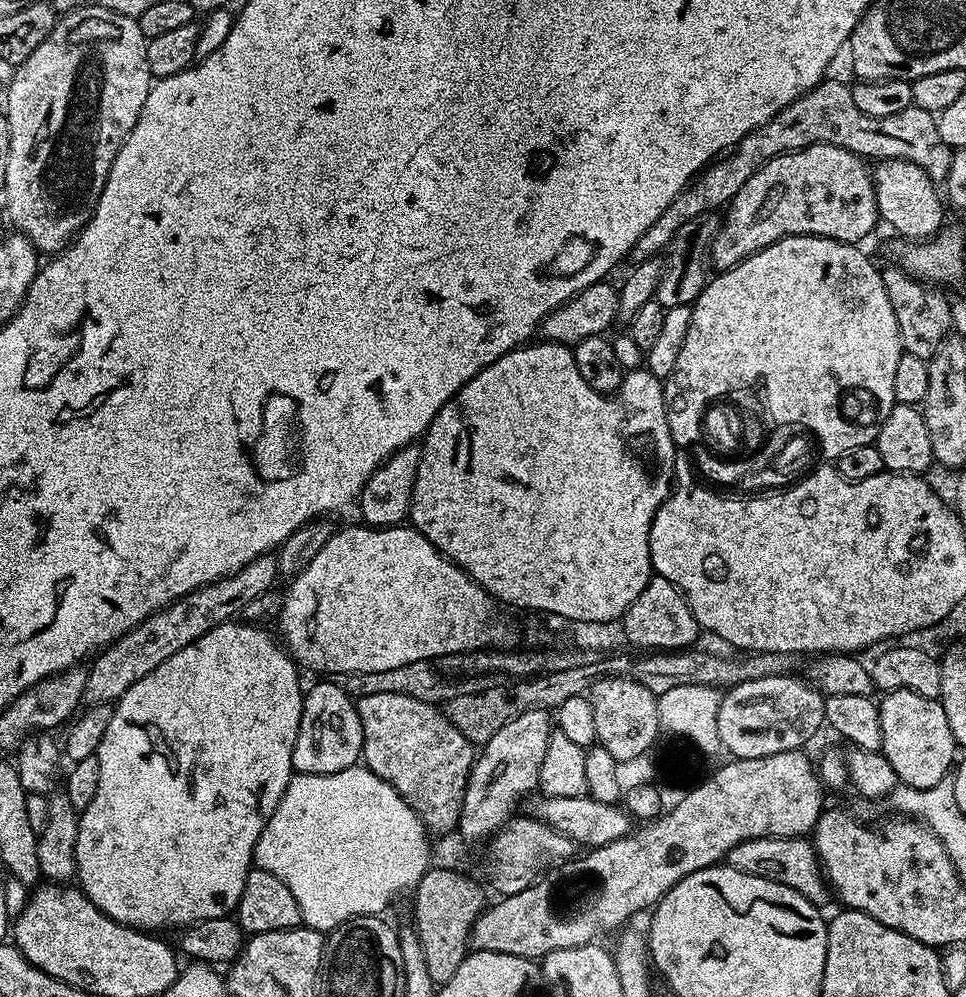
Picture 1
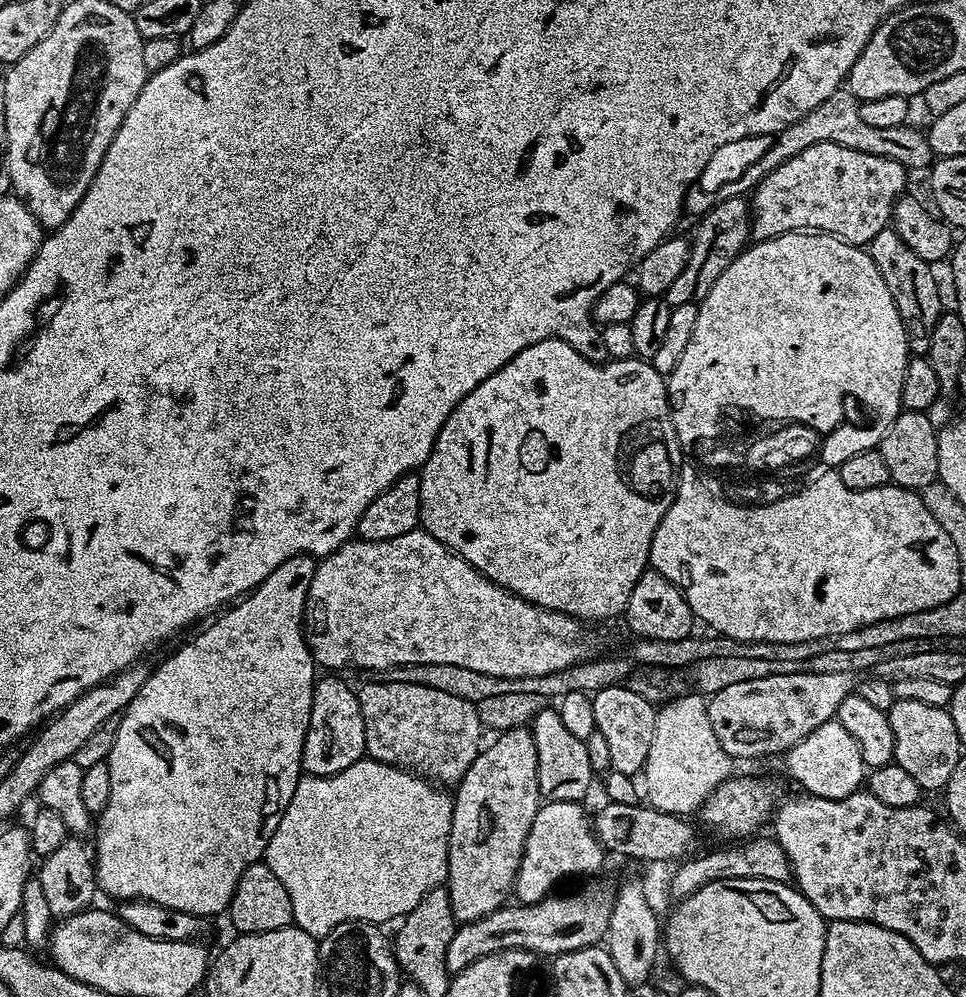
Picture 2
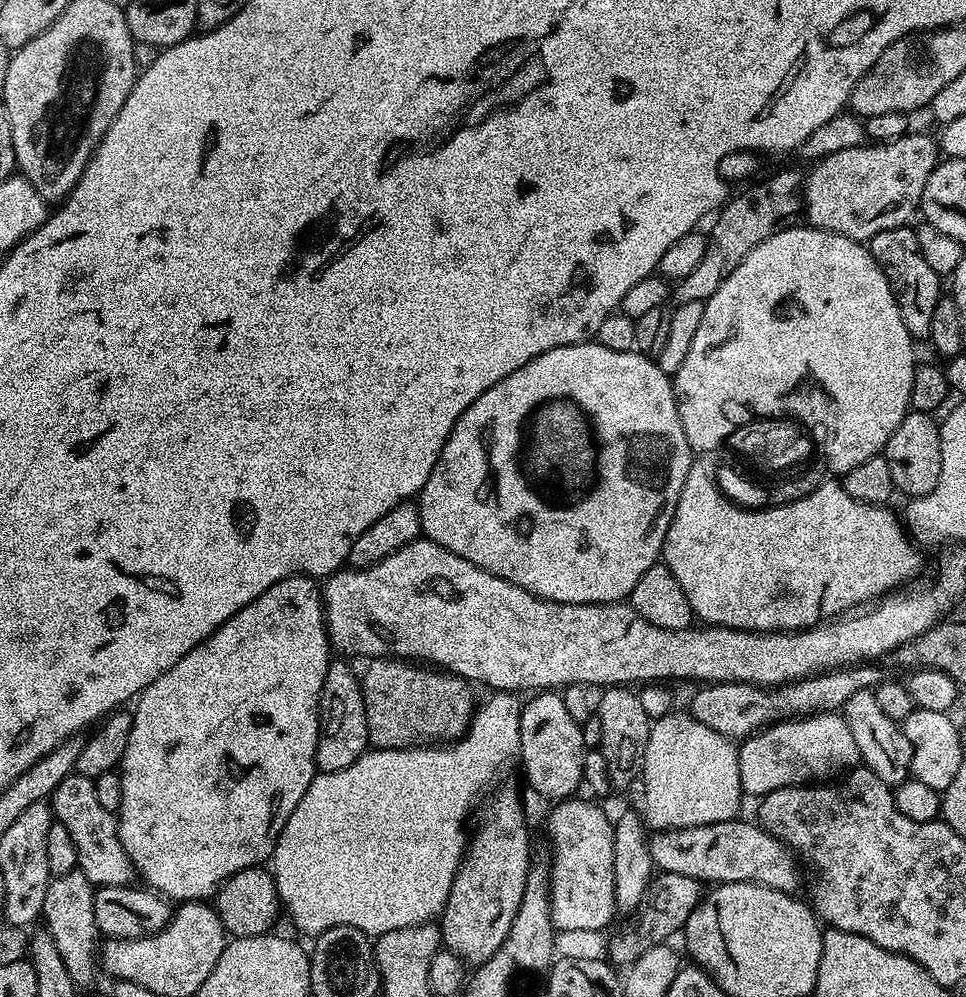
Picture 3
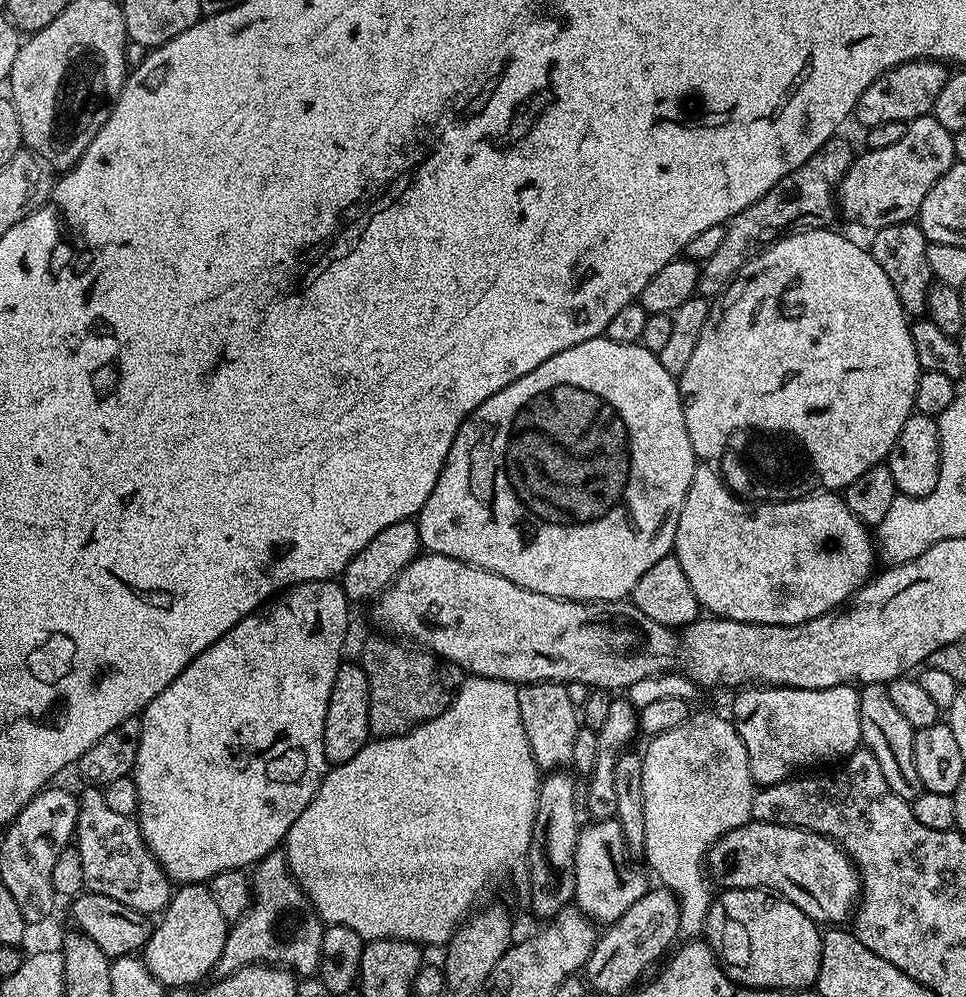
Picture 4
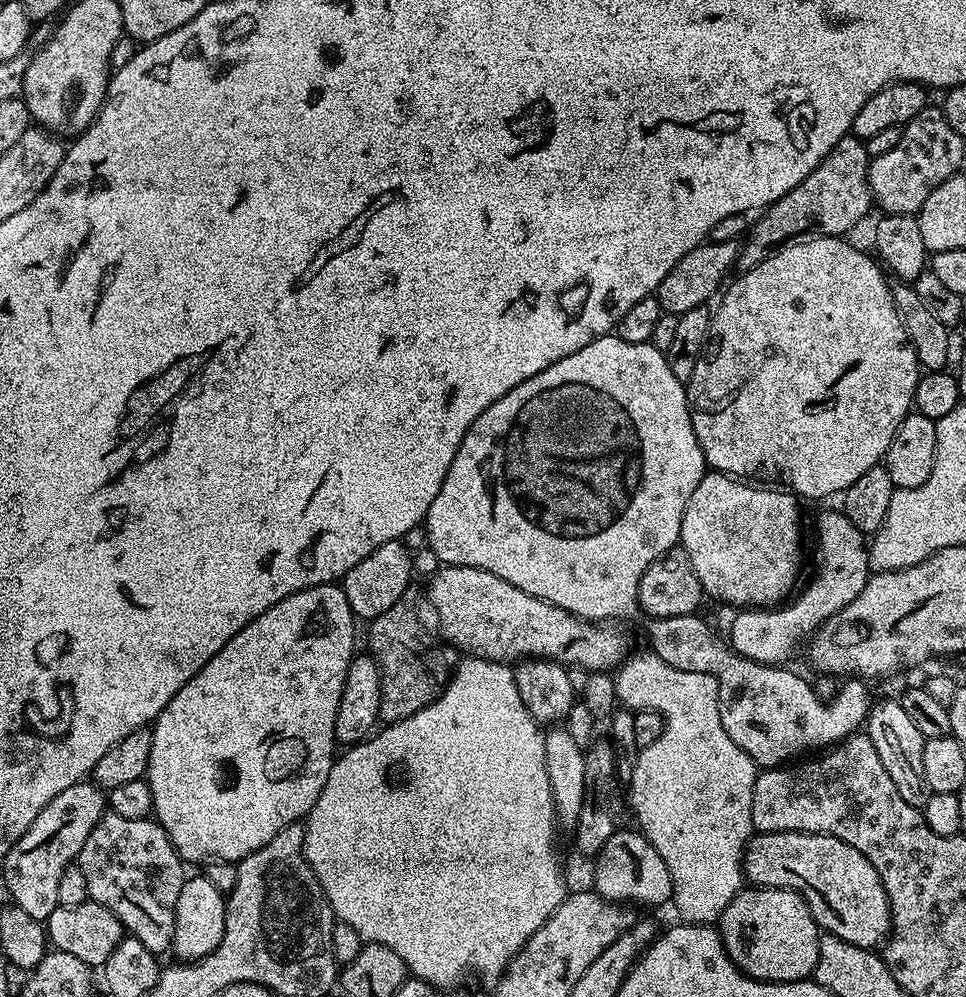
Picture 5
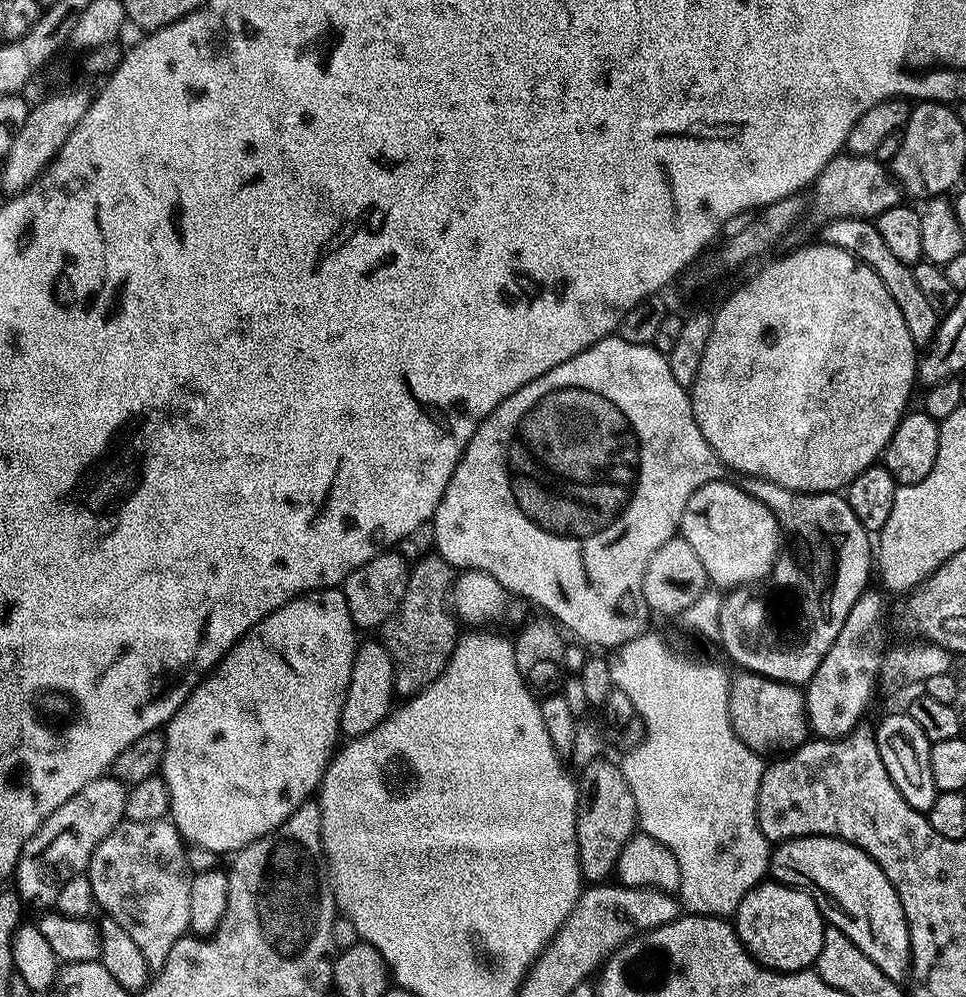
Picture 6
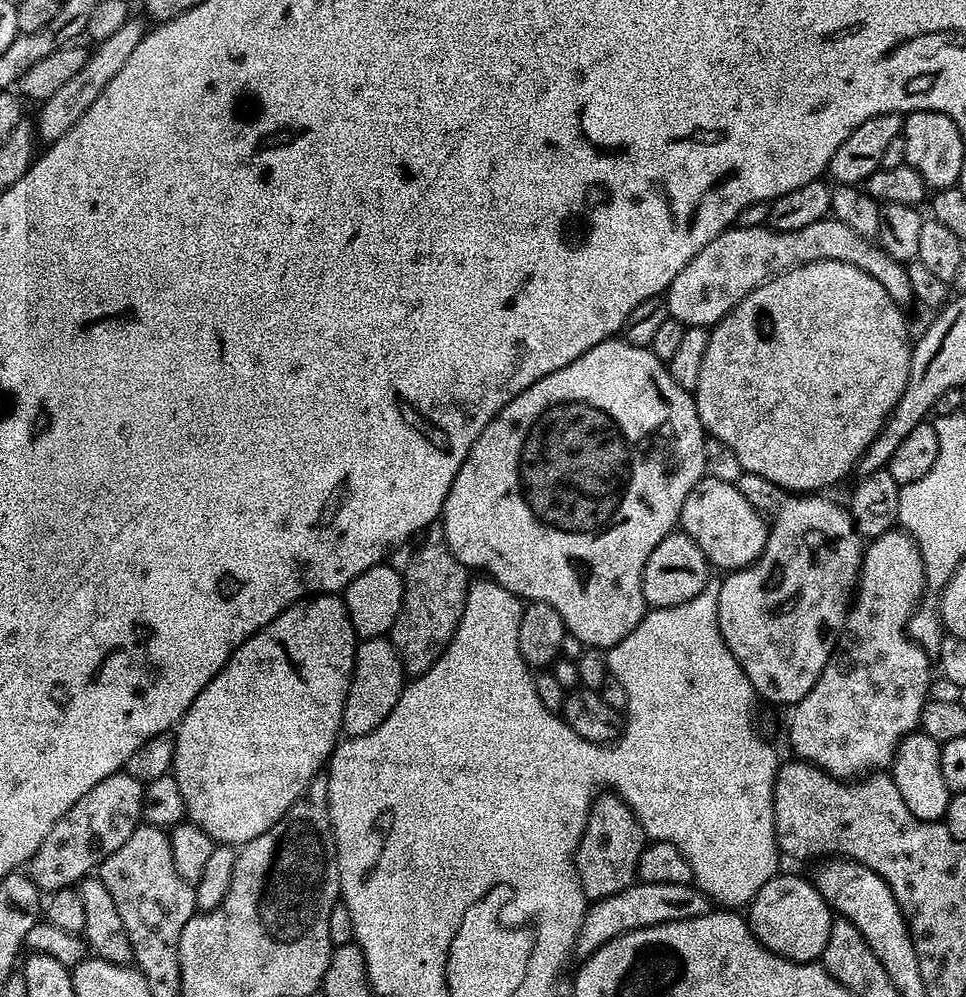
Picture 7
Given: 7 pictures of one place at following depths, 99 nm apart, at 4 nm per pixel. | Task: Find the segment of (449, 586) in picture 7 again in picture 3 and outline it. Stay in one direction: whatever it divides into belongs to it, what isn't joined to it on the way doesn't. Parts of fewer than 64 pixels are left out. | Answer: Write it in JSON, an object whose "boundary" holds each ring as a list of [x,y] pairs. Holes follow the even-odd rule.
{"boundary":[[[372,658],[367,664],[368,669],[360,676],[360,689],[366,706],[368,743],[372,748],[432,746],[437,742],[451,742],[473,727],[473,689],[469,681],[463,680],[461,676],[453,676],[447,670],[437,670],[432,666],[417,666],[399,658]]]}

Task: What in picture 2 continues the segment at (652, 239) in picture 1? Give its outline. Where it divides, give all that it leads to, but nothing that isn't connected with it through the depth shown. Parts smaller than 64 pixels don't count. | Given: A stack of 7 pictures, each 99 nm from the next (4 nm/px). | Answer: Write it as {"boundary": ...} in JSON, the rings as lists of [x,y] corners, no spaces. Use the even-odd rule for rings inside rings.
{"boundary":[[[838,90],[834,94],[830,94],[830,98],[826,98],[826,102],[822,102],[822,106],[814,106],[814,110],[810,110],[810,114],[798,118],[798,122],[794,122],[786,130],[779,132],[769,143],[773,144],[761,154],[760,160],[754,161],[741,176],[734,177],[729,184],[722,185],[714,194],[715,199],[725,200],[731,196],[744,196],[751,193],[760,185],[762,178],[766,178],[766,174],[770,174],[770,170],[782,166],[782,162],[794,158],[794,154],[802,154],[802,150],[806,150],[806,146],[818,142],[834,142],[838,146],[846,146],[850,150],[862,150],[862,154],[885,156],[898,162],[905,170],[924,167],[927,169],[934,160],[933,150],[928,145],[927,135],[912,127],[903,124],[902,126],[890,126],[890,130],[874,130],[874,126],[862,122],[862,114],[856,97],[847,90]]]}

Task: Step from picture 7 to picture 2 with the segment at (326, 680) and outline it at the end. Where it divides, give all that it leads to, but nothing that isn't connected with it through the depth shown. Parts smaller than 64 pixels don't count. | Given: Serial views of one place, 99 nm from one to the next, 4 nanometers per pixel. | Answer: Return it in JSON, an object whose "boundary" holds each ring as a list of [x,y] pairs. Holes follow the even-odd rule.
{"boundary":[[[307,554],[286,558],[278,570],[270,573],[270,578],[263,580],[239,602],[221,611],[205,632],[186,641],[173,656],[166,657],[157,668],[153,667],[134,702],[130,702],[130,706],[124,709],[118,734],[114,734],[114,746],[106,761],[110,770],[110,802],[106,802],[94,824],[96,882],[103,895],[105,892],[113,896],[116,902],[149,900],[158,906],[182,910],[195,916],[216,918],[219,912],[220,915],[227,913],[228,904],[238,886],[238,878],[242,878],[244,871],[263,857],[274,830],[278,830],[278,822],[282,822],[286,806],[290,806],[290,798],[294,798],[294,790],[302,775],[300,759],[306,742],[306,730],[310,726],[310,706],[318,679],[318,665],[304,637],[304,607],[316,566],[317,561]]]}

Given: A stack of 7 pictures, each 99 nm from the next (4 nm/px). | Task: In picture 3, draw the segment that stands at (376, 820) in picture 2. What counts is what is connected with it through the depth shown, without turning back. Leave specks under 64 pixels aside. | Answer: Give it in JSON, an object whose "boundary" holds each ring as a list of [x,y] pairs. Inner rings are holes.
{"boundary":[[[496,692],[489,696],[492,697],[481,708],[480,705],[478,708],[478,728],[480,724],[480,732],[469,730],[463,736],[451,742],[440,742],[435,746],[365,750],[358,759],[350,762],[350,766],[346,766],[346,770],[320,772],[310,782],[306,794],[302,794],[302,802],[298,802],[298,806],[294,806],[294,814],[290,814],[286,826],[282,826],[282,834],[276,839],[276,848],[272,851],[270,857],[270,871],[272,877],[276,880],[276,889],[280,895],[281,905],[286,909],[287,915],[289,912],[294,919],[300,920],[300,928],[309,938],[321,936],[326,930],[330,930],[334,926],[354,926],[365,932],[370,938],[375,938],[390,930],[402,930],[406,926],[435,921],[444,911],[446,902],[450,898],[450,886],[454,886],[456,872],[460,868],[460,862],[463,860],[466,851],[464,823],[467,820],[469,823],[470,813],[485,791],[483,788],[511,760],[513,763],[514,757],[520,751],[521,701],[511,692]]]}

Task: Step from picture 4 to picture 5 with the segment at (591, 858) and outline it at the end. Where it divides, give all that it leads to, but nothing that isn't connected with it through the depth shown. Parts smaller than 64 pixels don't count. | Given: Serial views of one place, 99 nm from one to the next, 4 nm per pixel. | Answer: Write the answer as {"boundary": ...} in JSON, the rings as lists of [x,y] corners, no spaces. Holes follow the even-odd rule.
{"boundary":[[[639,830],[617,832],[609,838],[599,856],[595,857],[594,890],[602,898],[617,902],[640,904],[668,904],[672,899],[672,875],[658,850]]]}

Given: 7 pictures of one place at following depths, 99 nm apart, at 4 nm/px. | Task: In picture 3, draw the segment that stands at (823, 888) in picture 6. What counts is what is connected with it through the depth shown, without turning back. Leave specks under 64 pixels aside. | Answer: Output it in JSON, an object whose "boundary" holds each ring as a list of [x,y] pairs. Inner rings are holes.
{"boundary":[[[737,818],[706,826],[657,831],[648,841],[652,863],[660,872],[686,874],[688,878],[708,882],[710,886],[761,884],[767,888],[777,888],[779,892],[795,893],[795,888],[800,884],[801,867],[796,853],[760,827],[759,823],[751,823]]]}

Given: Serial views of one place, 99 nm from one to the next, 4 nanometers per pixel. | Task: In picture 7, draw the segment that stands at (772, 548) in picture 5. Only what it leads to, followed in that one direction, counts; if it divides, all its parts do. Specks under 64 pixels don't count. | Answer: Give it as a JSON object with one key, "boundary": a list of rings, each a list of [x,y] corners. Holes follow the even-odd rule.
{"boundary":[[[705,475],[682,502],[679,527],[702,550],[713,569],[735,570],[747,568],[762,554],[766,546],[769,525],[765,517],[743,496],[735,483]]]}

